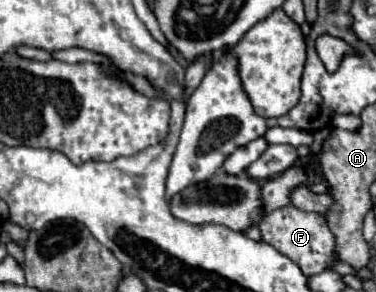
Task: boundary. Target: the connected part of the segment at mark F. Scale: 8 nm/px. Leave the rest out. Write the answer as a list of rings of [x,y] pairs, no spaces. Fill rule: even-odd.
[[[286,206],[286,208],[278,208],[278,210],[270,212],[268,216],[264,216],[260,220],[258,228],[262,232],[262,240],[266,244],[274,246],[284,256],[288,256],[294,264],[298,264],[304,276],[318,274],[318,272],[326,270],[336,260],[336,256],[334,256],[334,236],[332,236],[322,214],[302,212],[294,206]]]

